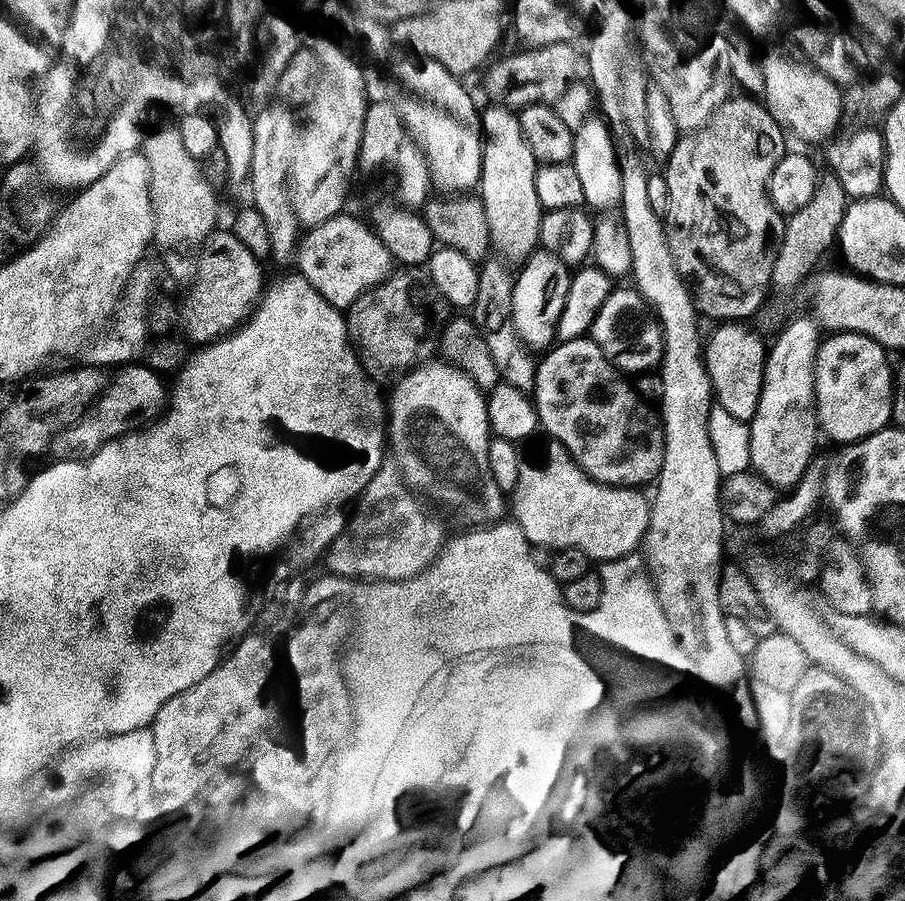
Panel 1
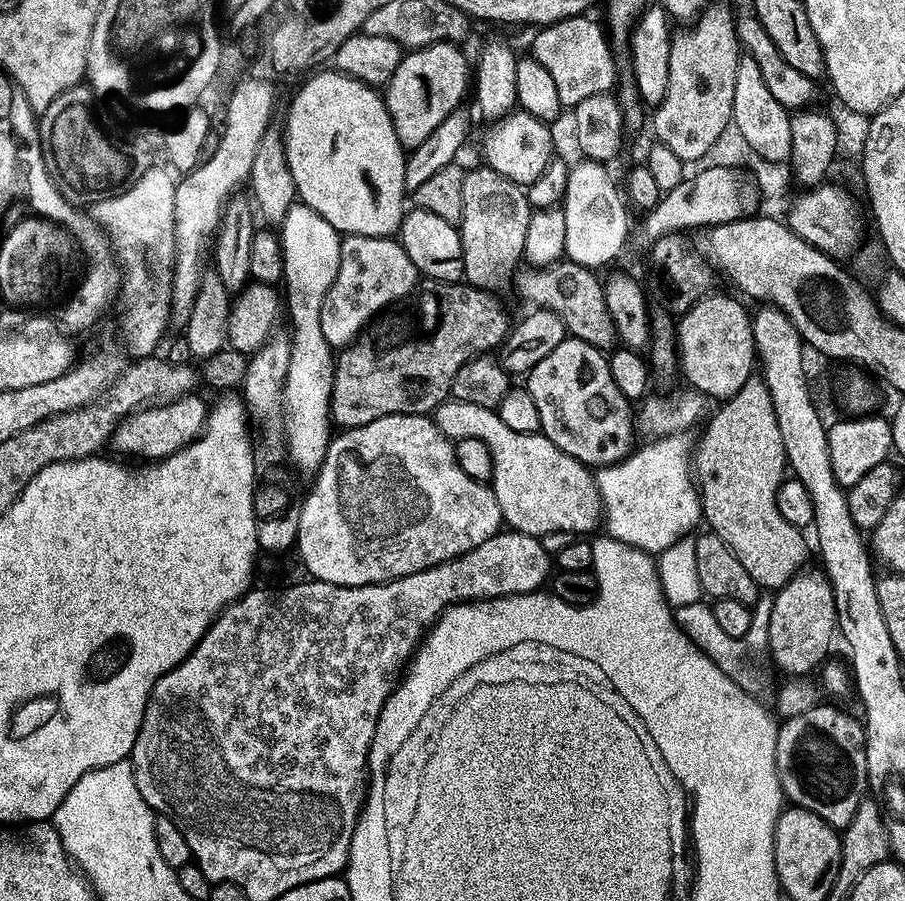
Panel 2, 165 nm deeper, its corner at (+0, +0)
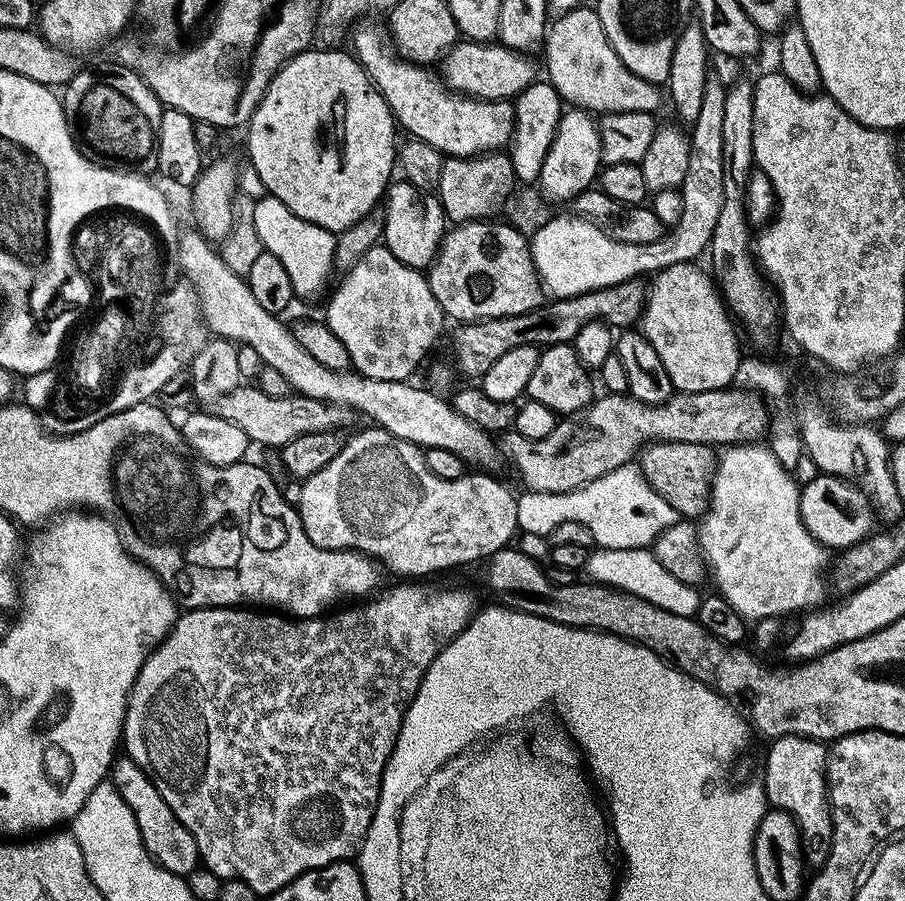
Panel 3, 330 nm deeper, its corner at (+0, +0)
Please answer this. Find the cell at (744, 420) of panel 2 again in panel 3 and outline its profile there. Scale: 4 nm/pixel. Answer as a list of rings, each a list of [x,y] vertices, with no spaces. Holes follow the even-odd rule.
[[[657,441],[641,451],[638,467],[649,486],[678,512],[679,517],[694,520],[707,511],[717,459],[717,453],[711,445]]]

